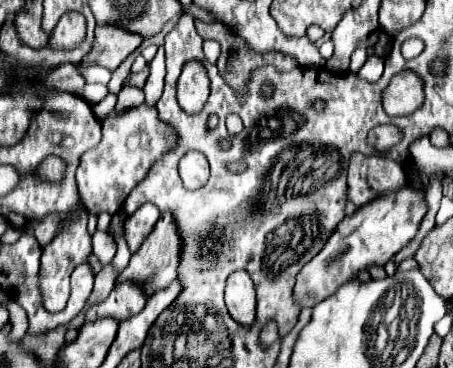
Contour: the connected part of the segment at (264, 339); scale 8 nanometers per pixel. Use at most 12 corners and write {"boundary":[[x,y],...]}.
{"boundary":[[269,319],[261,333],[261,345],[269,347],[279,339],[277,321]]}

